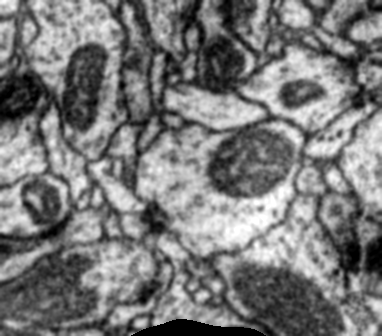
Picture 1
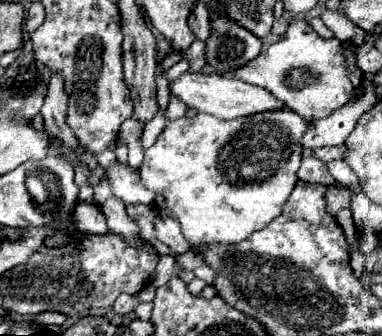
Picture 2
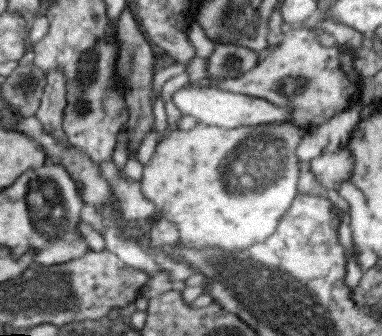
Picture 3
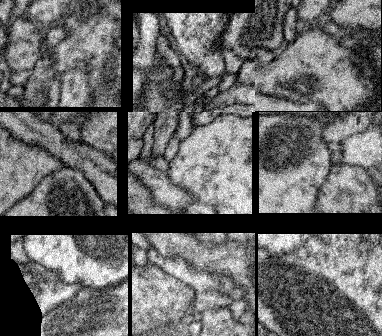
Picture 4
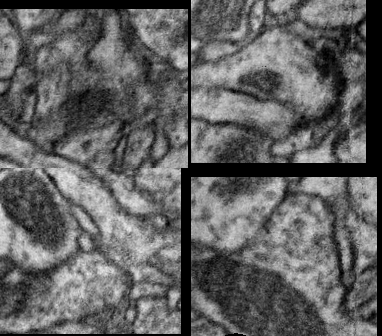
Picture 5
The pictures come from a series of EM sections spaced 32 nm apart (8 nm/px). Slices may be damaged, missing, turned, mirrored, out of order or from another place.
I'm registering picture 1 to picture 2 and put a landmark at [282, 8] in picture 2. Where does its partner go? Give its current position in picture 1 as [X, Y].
[276, 25]

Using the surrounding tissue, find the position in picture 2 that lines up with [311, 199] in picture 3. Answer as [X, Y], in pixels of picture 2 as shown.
[310, 184]

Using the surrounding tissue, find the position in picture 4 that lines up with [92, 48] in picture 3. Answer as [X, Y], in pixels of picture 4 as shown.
[114, 51]

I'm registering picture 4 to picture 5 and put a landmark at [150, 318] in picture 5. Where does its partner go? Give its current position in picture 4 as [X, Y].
[215, 331]

